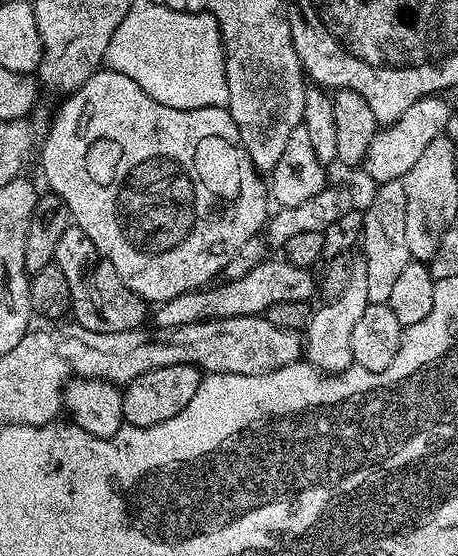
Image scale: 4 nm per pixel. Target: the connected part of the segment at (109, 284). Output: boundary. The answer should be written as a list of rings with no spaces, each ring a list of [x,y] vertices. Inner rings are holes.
[[[72,223],[64,235],[60,235],[60,243],[56,243],[54,264],[60,267],[60,271],[64,271],[64,279],[68,279],[70,313],[77,324],[97,333],[141,329],[147,324],[148,302],[122,282],[112,263],[102,258],[92,239],[84,235],[79,225]]]

